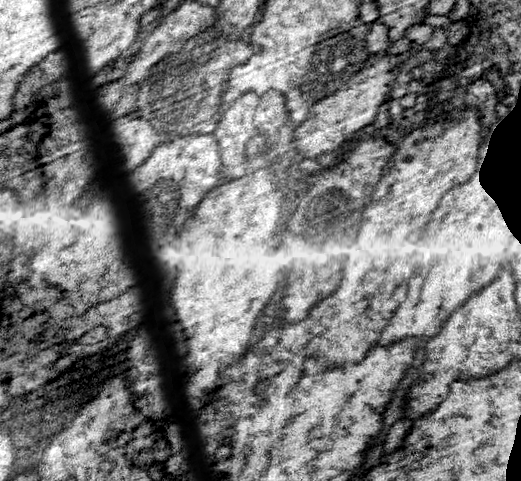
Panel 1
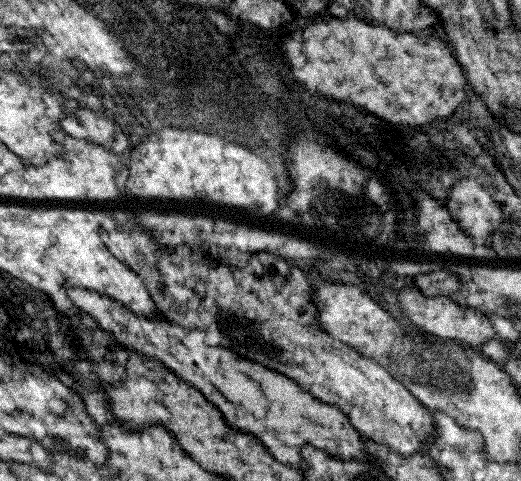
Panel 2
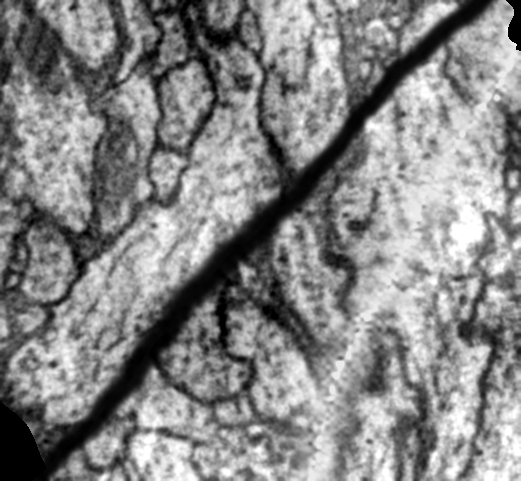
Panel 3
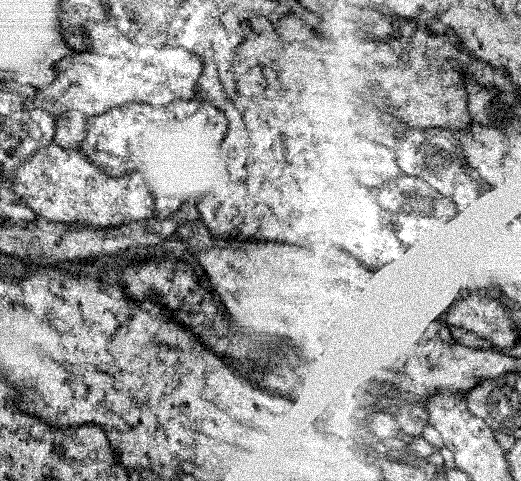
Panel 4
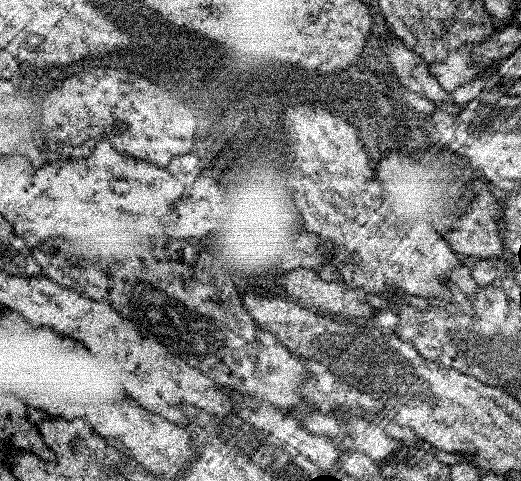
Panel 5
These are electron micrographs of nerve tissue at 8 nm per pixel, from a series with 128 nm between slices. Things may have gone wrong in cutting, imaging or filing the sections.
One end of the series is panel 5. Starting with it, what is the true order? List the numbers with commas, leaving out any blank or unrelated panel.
5, 2, 1, 4, 3

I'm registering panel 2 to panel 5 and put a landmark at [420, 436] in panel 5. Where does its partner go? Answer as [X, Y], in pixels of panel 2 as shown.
[503, 462]

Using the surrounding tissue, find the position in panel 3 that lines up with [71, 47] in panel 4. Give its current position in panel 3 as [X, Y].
[145, 456]

